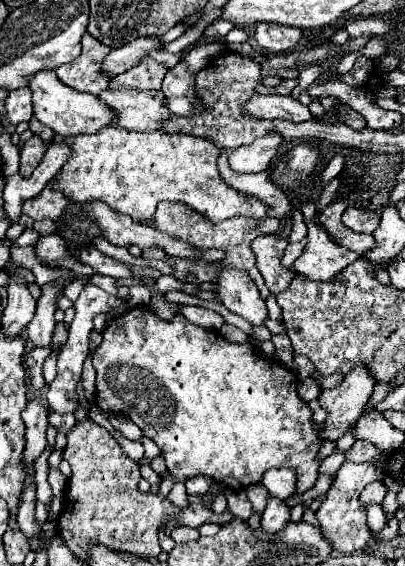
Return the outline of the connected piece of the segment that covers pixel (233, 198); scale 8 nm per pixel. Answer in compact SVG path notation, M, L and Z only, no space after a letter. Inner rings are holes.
M109 127L89 137L67 137L65 143L71 145L73 153L63 165L61 175L57 177L59 179L57 189L61 189L65 197L77 203L99 199L107 203L111 209L129 215L133 221L151 221L155 213L155 205L159 201L175 201L175 203L189 205L191 209L195 209L197 213L201 213L213 223L231 219L237 215L257 217L257 219L263 219L269 215L271 207L265 205L259 197L245 195L235 187L231 187L229 183L225 183L225 179L219 175L219 169L217 169L217 159L221 149L217 149L217 145L207 137L195 137L187 133L161 133L161 131L141 133L141 131L129 131L123 127Z

